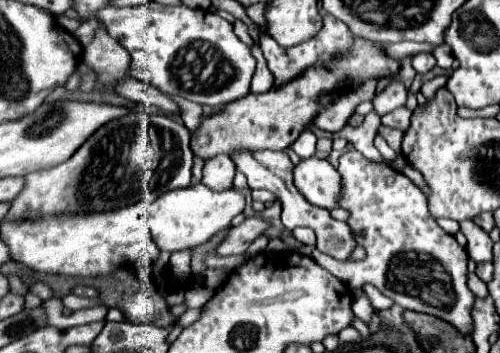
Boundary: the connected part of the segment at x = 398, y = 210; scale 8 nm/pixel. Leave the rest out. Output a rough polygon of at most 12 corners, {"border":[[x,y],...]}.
{"border":[[358,150],[340,206],[366,258],[311,257],[350,288],[474,332],[468,254],[424,192]]}

